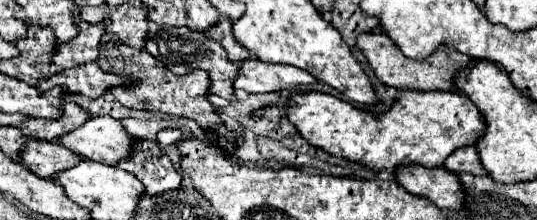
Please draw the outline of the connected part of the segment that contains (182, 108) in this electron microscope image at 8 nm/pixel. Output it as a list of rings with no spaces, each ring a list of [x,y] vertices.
[[[110,41],[100,45],[100,59],[96,61],[104,71],[118,73],[128,79],[126,85],[112,87],[112,95],[126,107],[132,109],[148,109],[148,111],[162,111],[168,115],[178,115],[178,117],[190,117],[196,119],[202,129],[212,129],[220,131],[222,121],[216,115],[216,109],[204,99],[208,93],[208,75],[200,69],[192,69],[186,75],[174,75],[168,67],[160,65],[148,51],[144,49],[134,49],[128,47],[120,41]]]

